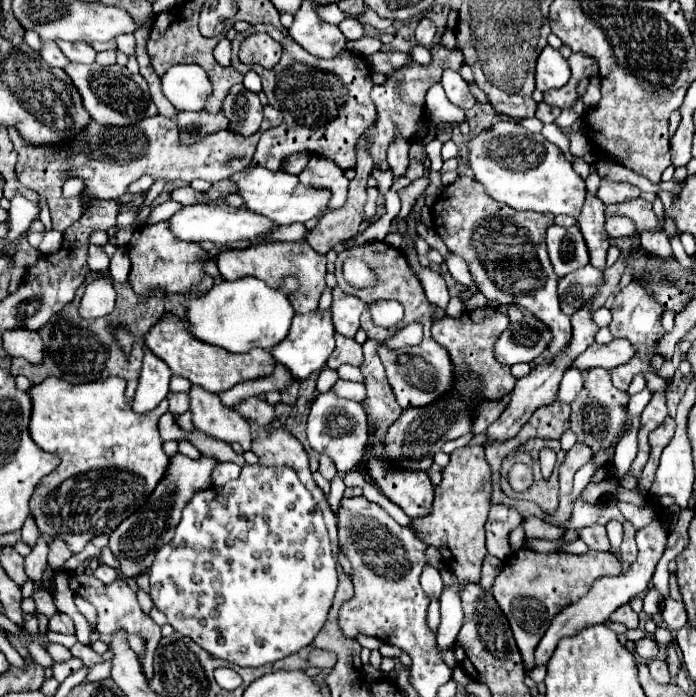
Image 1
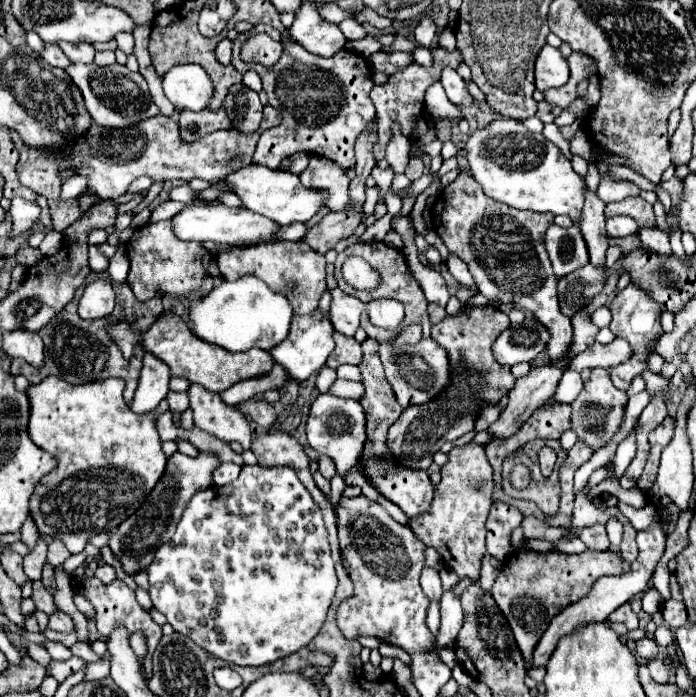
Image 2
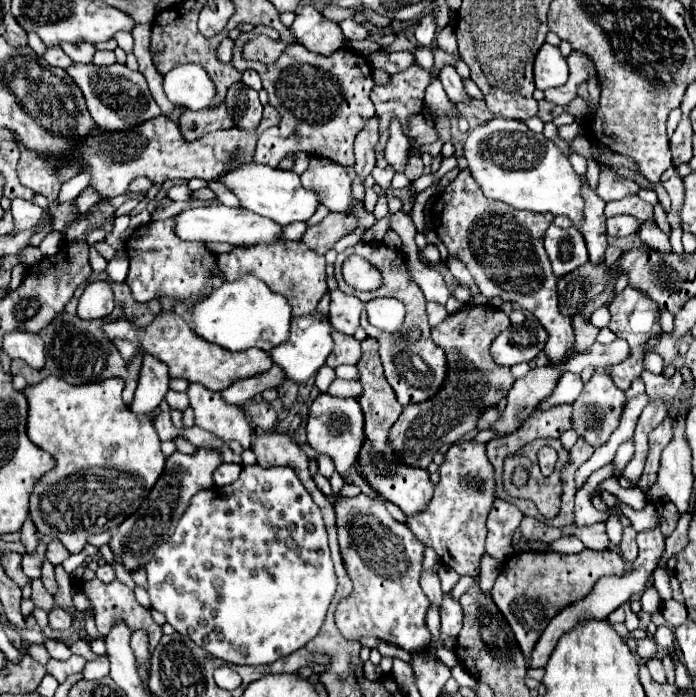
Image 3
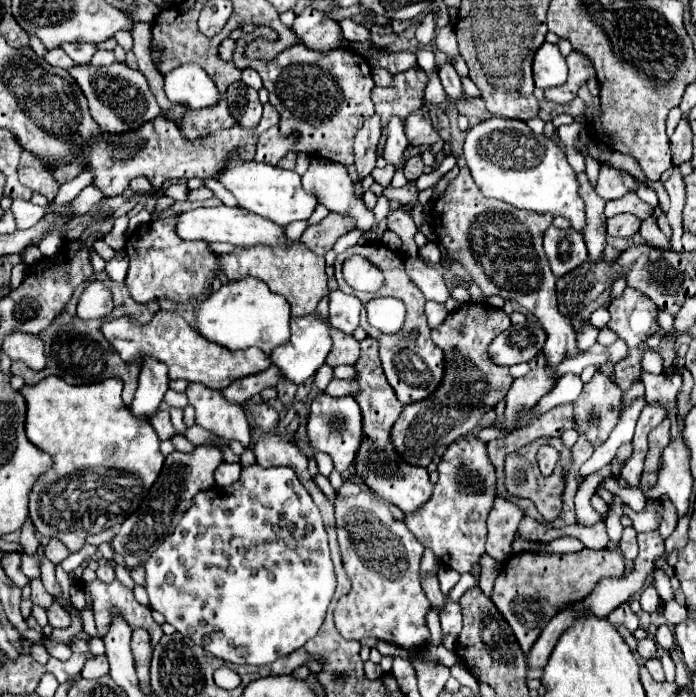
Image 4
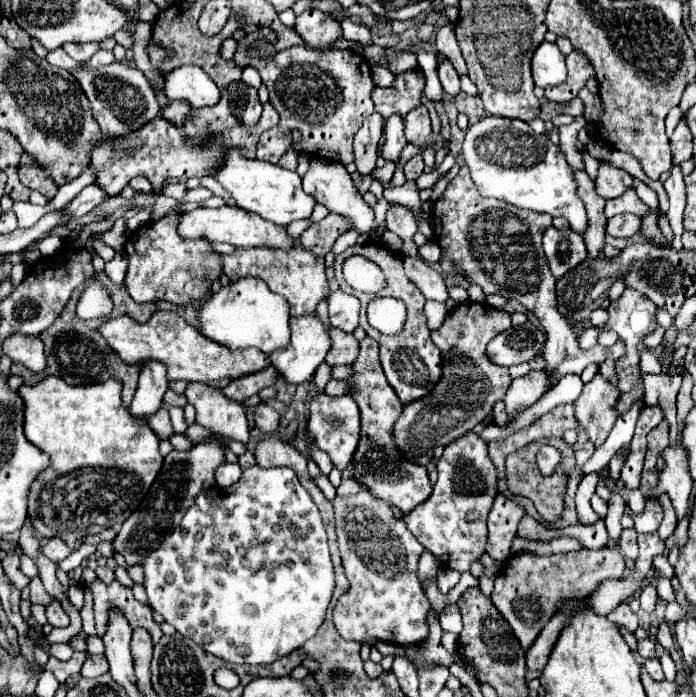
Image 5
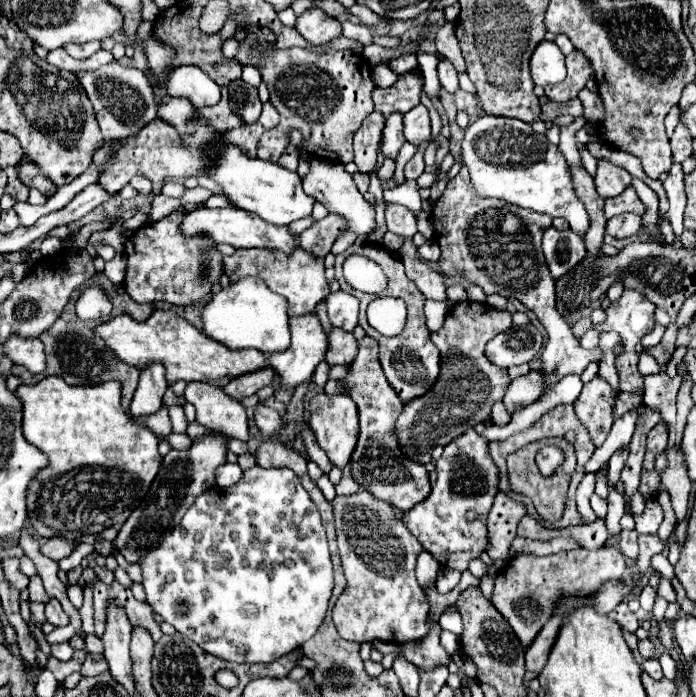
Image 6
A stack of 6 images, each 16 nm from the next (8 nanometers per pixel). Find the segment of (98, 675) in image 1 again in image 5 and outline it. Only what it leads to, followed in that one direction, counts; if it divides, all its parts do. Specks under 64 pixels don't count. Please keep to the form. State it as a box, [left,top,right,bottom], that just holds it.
[80,656,108,678]

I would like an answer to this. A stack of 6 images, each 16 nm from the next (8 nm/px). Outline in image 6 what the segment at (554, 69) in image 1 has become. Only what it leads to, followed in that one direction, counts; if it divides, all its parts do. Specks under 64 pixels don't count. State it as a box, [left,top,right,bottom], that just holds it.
[530,40,566,86]

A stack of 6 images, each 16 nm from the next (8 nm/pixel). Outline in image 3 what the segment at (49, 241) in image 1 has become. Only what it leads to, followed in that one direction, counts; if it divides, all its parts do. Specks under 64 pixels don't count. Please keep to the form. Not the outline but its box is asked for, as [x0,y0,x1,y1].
[40,232,64,256]

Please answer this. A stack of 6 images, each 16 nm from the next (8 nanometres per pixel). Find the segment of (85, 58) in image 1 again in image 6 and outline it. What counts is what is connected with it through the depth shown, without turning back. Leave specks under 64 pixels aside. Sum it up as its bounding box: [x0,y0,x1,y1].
[64,40,100,58]

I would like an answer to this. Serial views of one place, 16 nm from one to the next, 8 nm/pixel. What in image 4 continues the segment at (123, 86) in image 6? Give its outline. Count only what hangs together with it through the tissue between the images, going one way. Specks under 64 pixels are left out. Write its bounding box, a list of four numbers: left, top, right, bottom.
[70,62,160,134]

